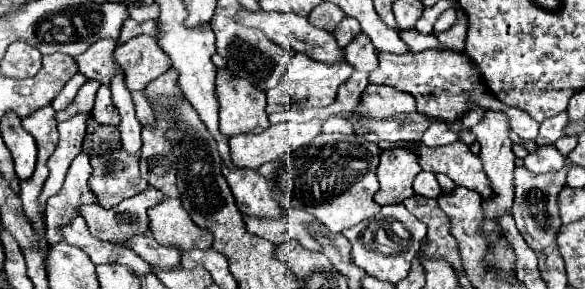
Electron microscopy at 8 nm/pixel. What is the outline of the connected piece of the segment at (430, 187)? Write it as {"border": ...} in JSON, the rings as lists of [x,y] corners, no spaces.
{"border":[[[420,172],[416,178],[414,178],[414,192],[418,196],[426,196],[426,198],[436,198],[442,190],[440,190],[440,184],[436,180],[436,176],[432,172]]]}

